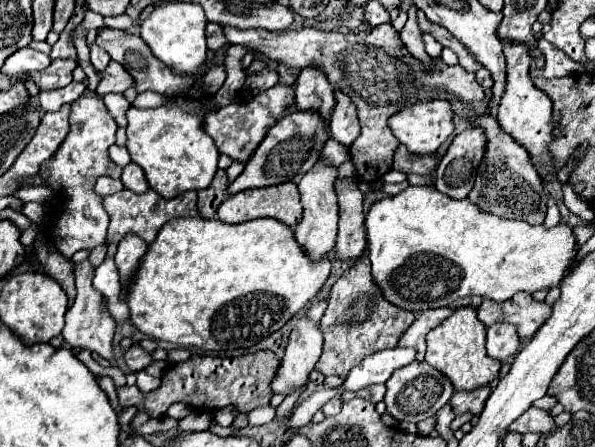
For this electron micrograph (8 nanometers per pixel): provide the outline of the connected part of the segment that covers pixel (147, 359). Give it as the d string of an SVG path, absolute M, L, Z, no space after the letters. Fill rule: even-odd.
M132 344L132 346L128 348L128 352L124 354L124 360L126 360L126 366L128 366L128 370L130 370L130 372L146 370L146 368L154 362L152 354L150 354L150 352L146 352L140 344Z

